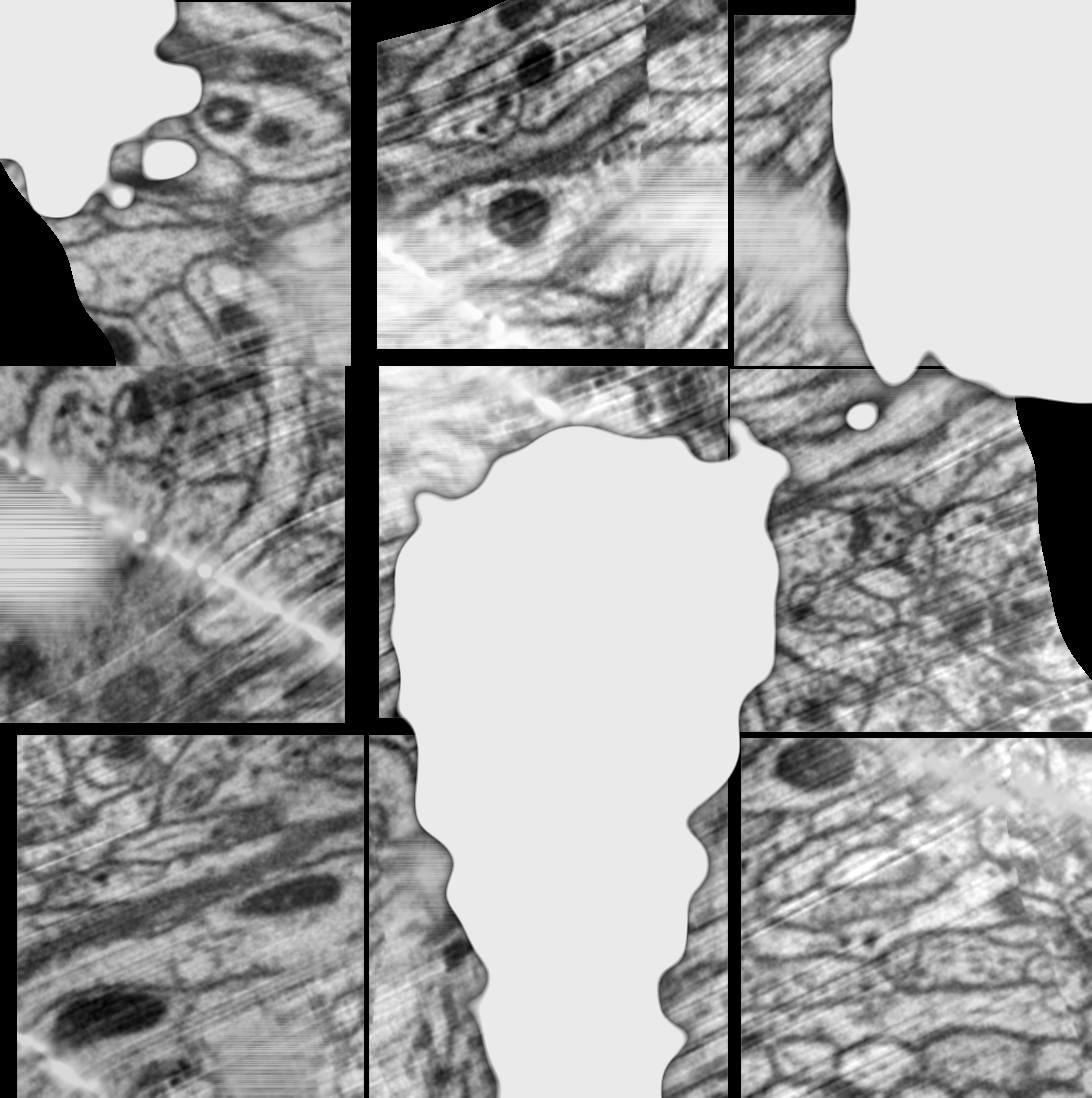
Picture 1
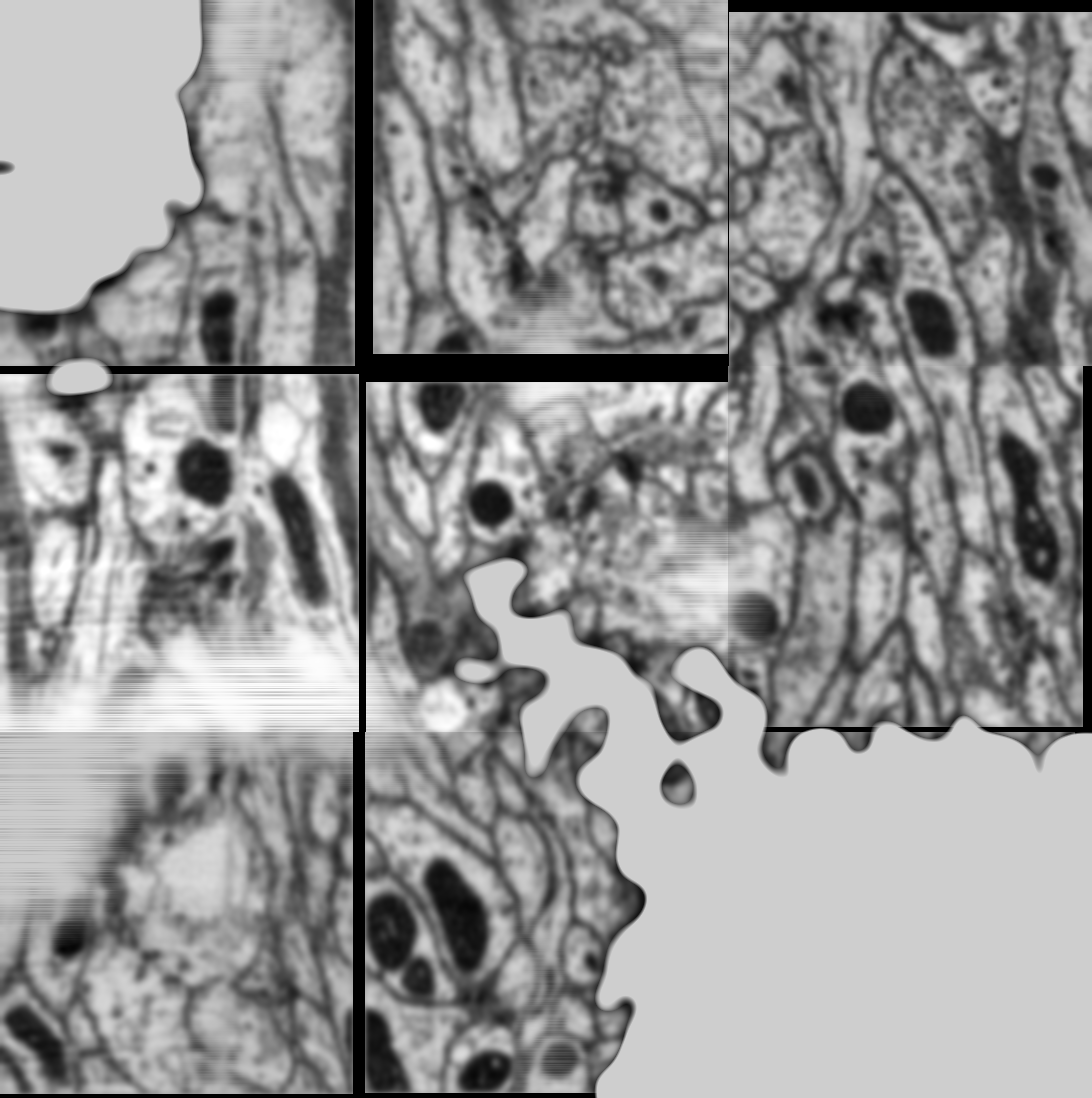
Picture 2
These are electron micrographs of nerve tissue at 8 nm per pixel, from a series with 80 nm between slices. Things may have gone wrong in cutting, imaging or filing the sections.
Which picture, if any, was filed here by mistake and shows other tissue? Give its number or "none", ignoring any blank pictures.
none

